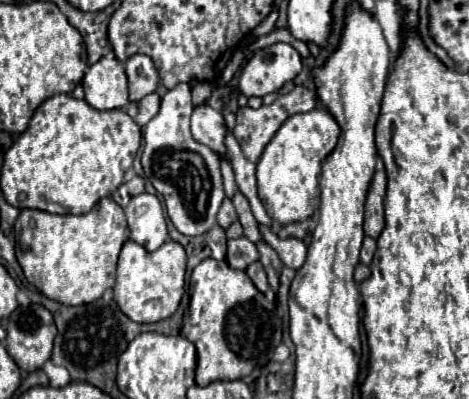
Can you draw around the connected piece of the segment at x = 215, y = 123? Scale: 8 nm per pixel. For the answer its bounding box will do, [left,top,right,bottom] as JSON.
[191,103,227,159]

